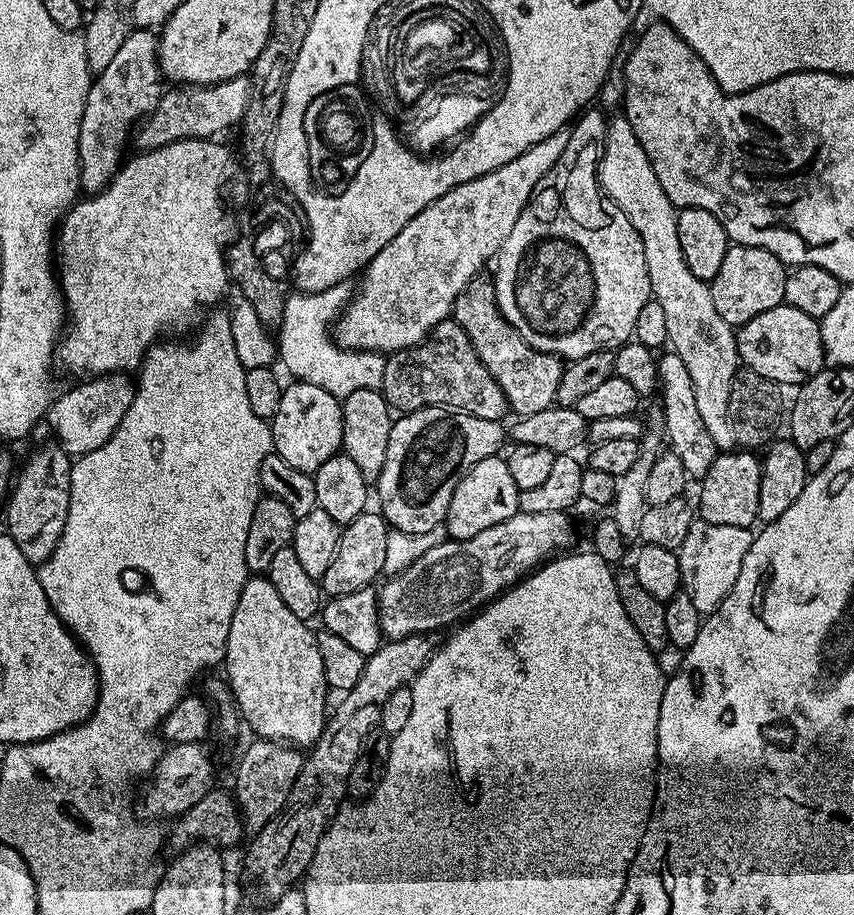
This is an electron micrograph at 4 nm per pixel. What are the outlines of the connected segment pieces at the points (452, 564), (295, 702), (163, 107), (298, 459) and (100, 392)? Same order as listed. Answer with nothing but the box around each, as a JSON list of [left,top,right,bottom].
[[379,511,572,640],[223,575,330,750],[134,75,252,150],[271,378,344,473],[46,374,134,458]]

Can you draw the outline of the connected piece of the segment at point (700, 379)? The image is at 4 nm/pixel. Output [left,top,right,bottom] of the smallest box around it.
[600,114,740,449]

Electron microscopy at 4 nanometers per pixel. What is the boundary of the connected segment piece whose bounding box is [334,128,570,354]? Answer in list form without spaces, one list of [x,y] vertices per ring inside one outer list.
[[[559,128],[550,138],[530,146],[526,154],[514,158],[514,162],[506,162],[498,170],[485,176],[474,178],[470,182],[452,188],[442,198],[438,198],[430,206],[426,206],[363,269],[359,277],[360,289],[355,289],[344,311],[340,313],[334,325],[334,339],[339,348],[349,348],[355,352],[379,352],[391,354],[419,344],[427,340],[433,330],[444,320],[452,316],[452,303],[462,294],[462,290],[476,276],[485,271],[484,263],[491,261],[500,251],[502,242],[506,242],[506,234],[514,230],[514,222],[518,222],[518,214],[528,205],[532,192],[542,182],[542,178],[562,158],[562,150],[566,150],[566,142],[570,142],[568,128]]]

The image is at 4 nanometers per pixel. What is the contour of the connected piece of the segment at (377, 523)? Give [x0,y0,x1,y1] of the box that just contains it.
[319,510,390,598]

